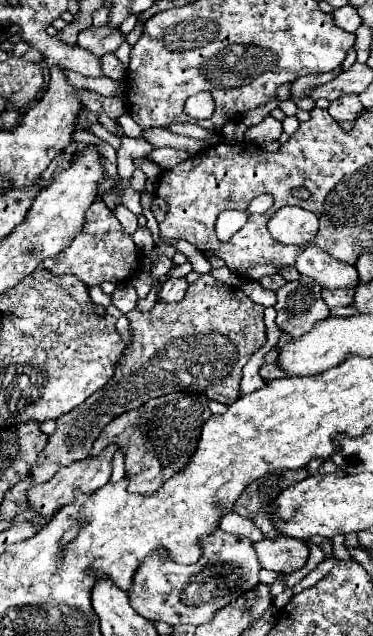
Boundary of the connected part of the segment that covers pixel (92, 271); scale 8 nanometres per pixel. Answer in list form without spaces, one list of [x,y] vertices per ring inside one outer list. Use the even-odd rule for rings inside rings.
[[[97,200],[87,210],[83,230],[73,240],[73,244],[69,244],[65,252],[53,256],[51,260],[45,260],[45,268],[51,274],[75,274],[83,284],[103,284],[103,282],[117,284],[119,272],[139,270],[139,266],[141,266],[141,254],[133,238],[123,232],[123,226],[115,218],[115,214],[101,200]]]

